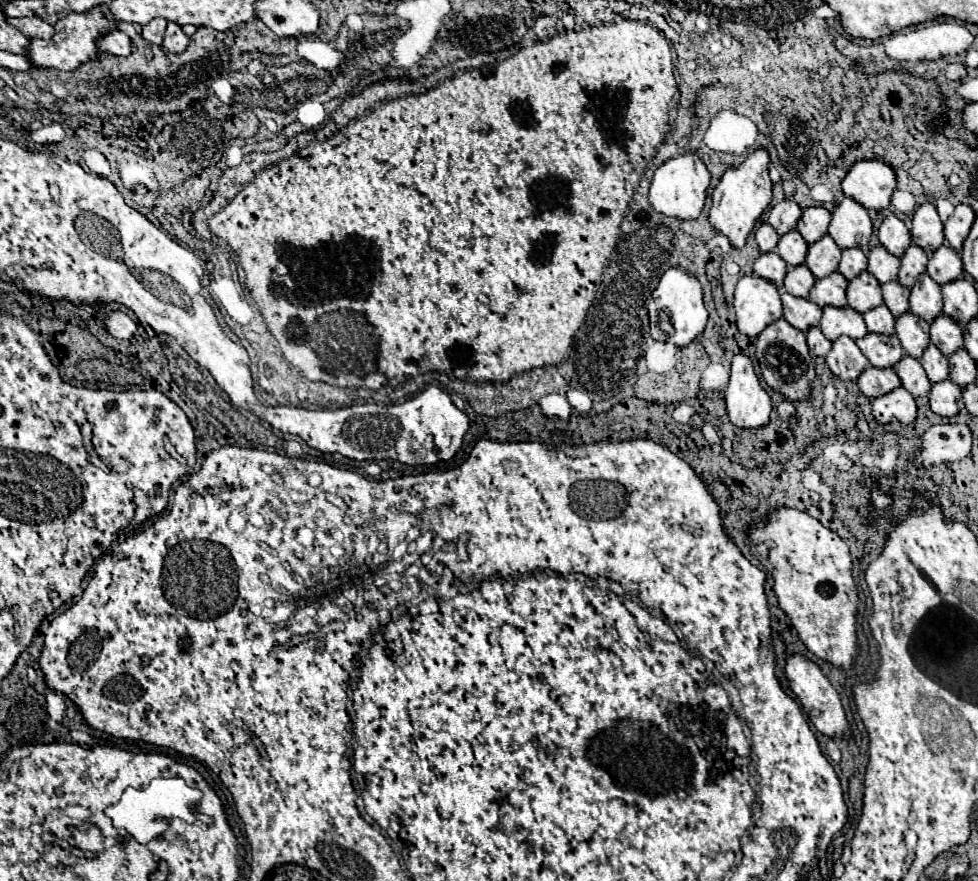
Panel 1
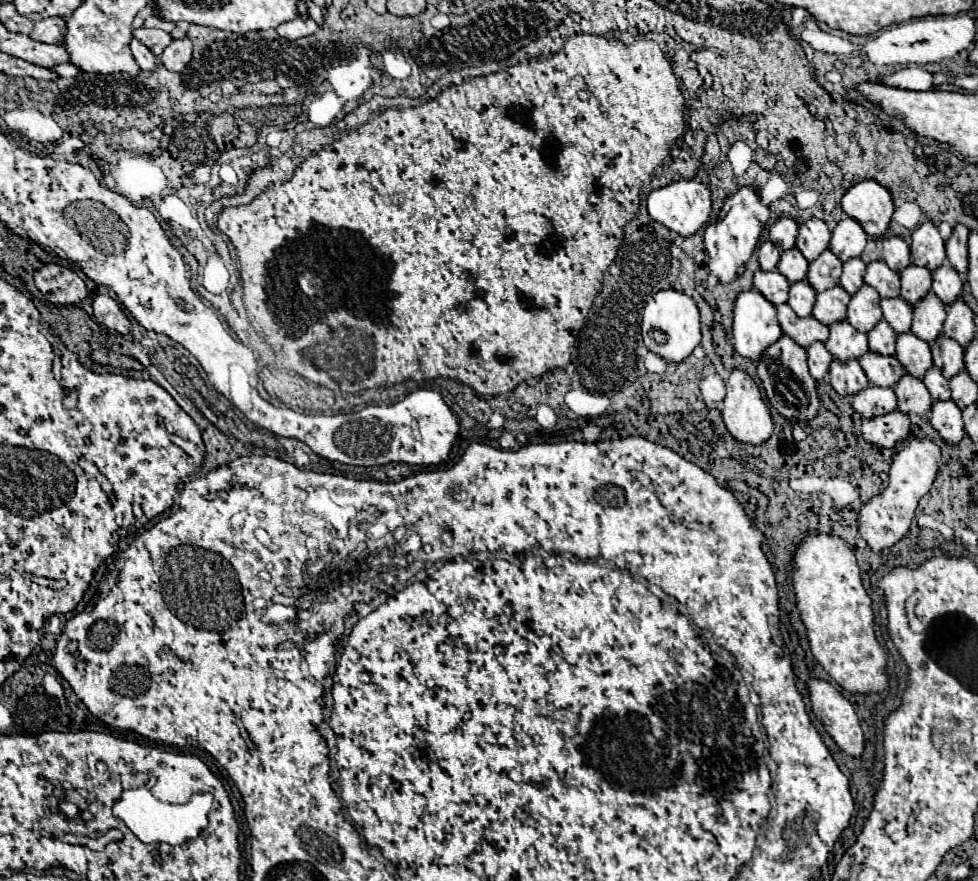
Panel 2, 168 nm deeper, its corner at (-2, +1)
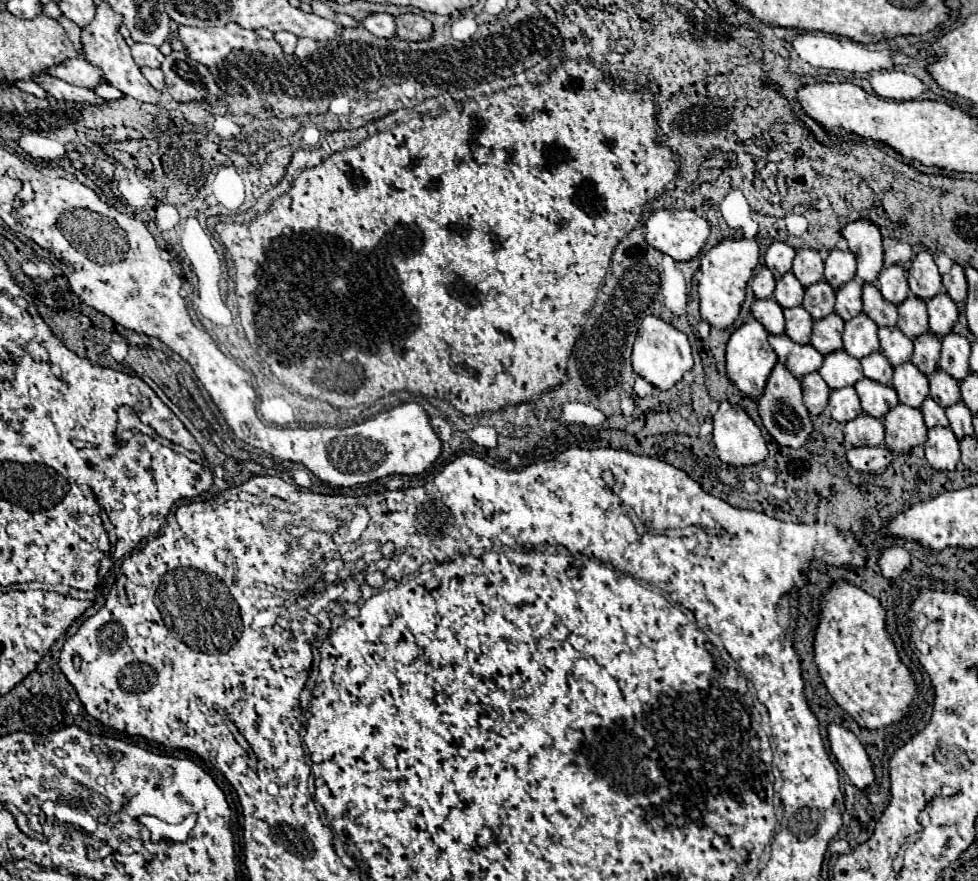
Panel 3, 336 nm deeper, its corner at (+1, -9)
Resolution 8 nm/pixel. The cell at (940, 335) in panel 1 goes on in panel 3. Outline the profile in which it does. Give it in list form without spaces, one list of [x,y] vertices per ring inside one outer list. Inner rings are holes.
[[[938,369],[928,377],[928,381],[930,381],[930,397],[936,397],[936,401],[940,401],[944,409],[960,403],[960,385],[948,373]]]

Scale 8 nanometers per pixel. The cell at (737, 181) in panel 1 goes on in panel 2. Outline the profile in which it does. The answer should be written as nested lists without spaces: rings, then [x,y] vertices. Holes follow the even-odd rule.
[[[743,185],[733,195],[729,195],[719,211],[715,223],[705,229],[705,251],[709,255],[707,267],[711,275],[715,275],[721,283],[729,283],[737,275],[737,267],[747,263],[753,249],[759,243],[759,235],[769,219],[769,205],[761,201],[759,189],[755,185]]]

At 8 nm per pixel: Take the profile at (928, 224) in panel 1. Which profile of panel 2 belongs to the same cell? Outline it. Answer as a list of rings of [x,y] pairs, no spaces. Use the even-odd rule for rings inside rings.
[[[925,221],[911,231],[911,259],[931,271],[945,263],[945,241],[935,223]]]

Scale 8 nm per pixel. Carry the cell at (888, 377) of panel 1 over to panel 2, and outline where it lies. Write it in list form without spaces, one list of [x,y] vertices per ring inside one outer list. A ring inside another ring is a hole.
[[[867,385],[863,391],[859,391],[859,395],[853,395],[851,405],[857,413],[861,413],[863,419],[869,419],[893,411],[897,407],[897,399],[893,387]]]

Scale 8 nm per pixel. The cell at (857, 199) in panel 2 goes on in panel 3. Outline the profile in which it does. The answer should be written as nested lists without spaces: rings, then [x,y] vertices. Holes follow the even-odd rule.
[[[866,219],[848,223],[842,231],[852,253],[856,253],[856,277],[862,283],[876,283],[882,269],[882,235],[876,225]]]

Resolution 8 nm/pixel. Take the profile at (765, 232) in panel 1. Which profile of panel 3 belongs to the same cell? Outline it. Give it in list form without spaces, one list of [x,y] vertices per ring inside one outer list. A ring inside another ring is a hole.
[[[762,267],[762,271],[752,281],[752,291],[756,299],[772,299],[774,287],[776,287],[774,275],[768,271],[768,267]]]

